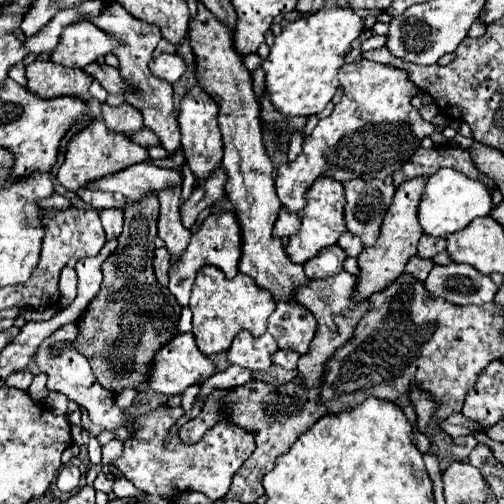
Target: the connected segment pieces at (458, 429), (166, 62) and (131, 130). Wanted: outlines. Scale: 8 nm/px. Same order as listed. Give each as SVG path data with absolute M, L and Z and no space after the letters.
M446 420L440 422L440 428L448 434L452 434L452 437L466 436L466 434L472 434L470 428L461 425L453 425L448 423Z
M160 54L158 58L152 58L150 70L154 76L174 84L186 70L186 62L180 54Z
M126 102L118 108L102 104L102 118L108 124L108 128L112 128L114 132L124 134L126 138L130 138L132 134L136 134L144 128L140 112L134 106L126 104Z

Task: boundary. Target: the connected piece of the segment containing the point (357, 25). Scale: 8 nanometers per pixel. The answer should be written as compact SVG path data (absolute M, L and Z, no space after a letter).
M348 6L322 8L316 14L288 22L282 34L276 36L270 56L262 62L266 72L264 86L270 92L272 104L284 112L284 116L312 116L324 110L340 88L338 72L344 66L346 52L362 30L364 18Z

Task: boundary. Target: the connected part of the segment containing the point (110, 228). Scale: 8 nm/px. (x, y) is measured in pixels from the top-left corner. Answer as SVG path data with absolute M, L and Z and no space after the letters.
M100 210L100 220L106 232L108 240L116 240L122 232L124 224L124 212L122 210Z

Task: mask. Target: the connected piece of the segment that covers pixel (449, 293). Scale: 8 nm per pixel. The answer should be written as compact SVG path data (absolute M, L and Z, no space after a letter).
M458 262L448 266L436 264L424 284L432 296L440 296L452 304L486 304L492 302L498 292L490 276L480 274L470 264Z

